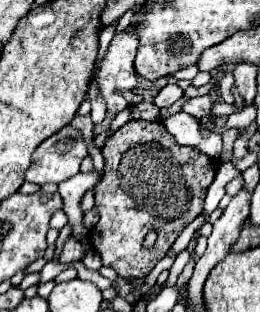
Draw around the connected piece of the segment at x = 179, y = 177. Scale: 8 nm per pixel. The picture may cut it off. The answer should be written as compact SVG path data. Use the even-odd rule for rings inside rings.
M128 121L106 141L102 155L106 161L104 177L96 185L96 207L100 221L90 231L90 243L100 255L104 267L116 269L124 279L142 279L168 253L182 229L202 213L204 197L208 191L206 163L200 161L200 153L196 149L178 145L160 121ZM148 231L158 233L158 239L152 247L144 247L144 237Z

